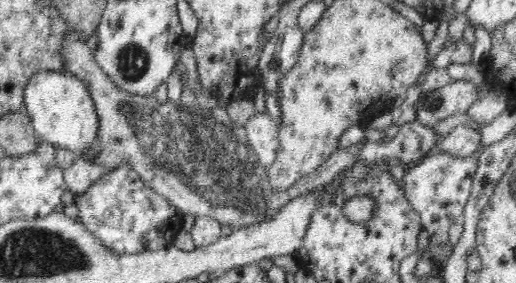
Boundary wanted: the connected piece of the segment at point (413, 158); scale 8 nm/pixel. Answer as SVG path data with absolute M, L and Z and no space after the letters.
M411 120L399 125L398 133L389 143L367 142L364 148L357 154L357 160L371 162L381 161L383 159L399 159L406 166L419 162L426 158L434 151L438 150L438 141L440 137L438 133L433 131L431 126L423 125L419 120Z

